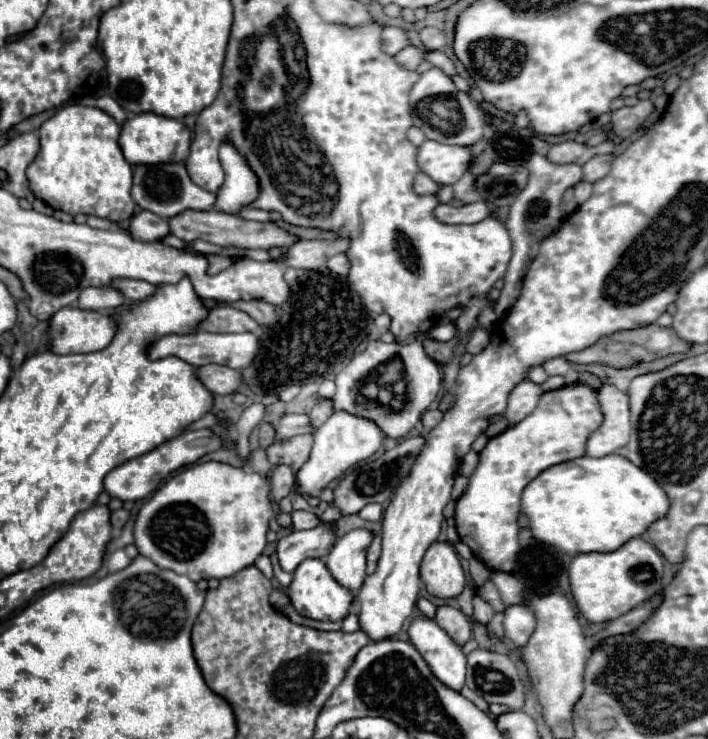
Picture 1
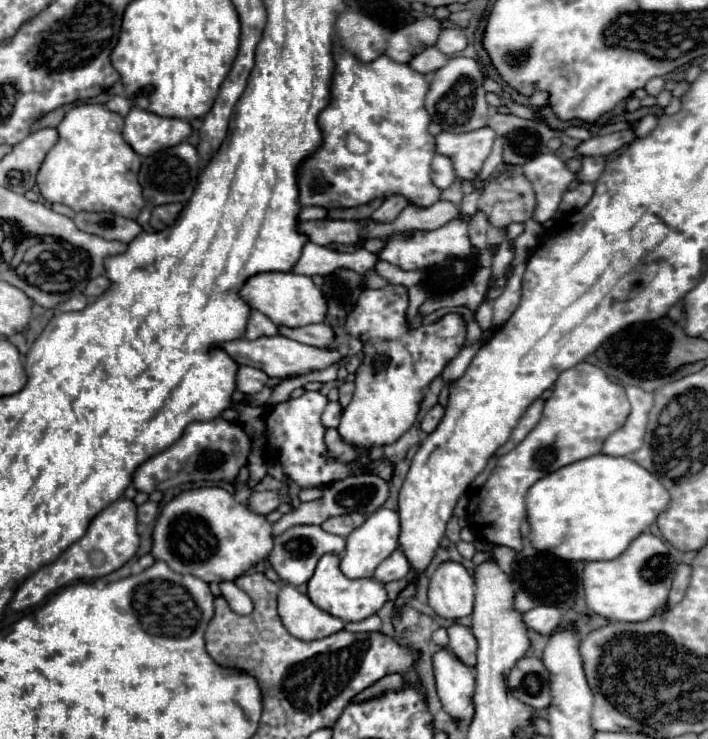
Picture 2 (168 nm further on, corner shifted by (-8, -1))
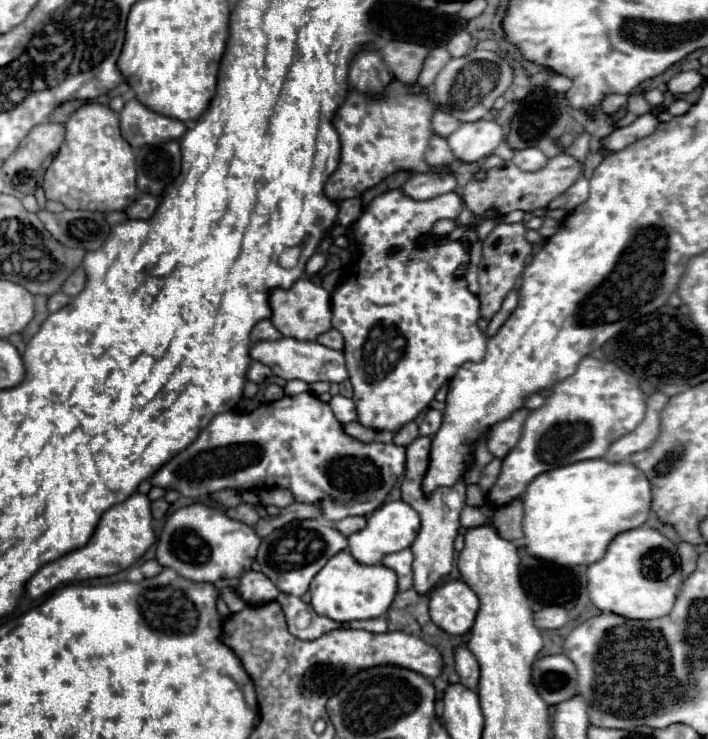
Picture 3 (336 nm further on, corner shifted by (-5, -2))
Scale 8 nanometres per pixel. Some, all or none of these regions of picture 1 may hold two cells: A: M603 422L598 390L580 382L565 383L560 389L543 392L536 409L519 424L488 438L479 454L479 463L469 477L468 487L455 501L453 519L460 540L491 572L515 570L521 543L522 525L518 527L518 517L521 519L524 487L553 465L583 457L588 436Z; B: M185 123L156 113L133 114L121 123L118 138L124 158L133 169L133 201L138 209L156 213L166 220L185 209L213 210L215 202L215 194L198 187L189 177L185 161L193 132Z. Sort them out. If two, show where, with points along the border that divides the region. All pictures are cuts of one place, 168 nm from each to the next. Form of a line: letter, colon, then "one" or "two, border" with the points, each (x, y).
A: one
B: two, border (184, 162), (140, 163), (132, 166)

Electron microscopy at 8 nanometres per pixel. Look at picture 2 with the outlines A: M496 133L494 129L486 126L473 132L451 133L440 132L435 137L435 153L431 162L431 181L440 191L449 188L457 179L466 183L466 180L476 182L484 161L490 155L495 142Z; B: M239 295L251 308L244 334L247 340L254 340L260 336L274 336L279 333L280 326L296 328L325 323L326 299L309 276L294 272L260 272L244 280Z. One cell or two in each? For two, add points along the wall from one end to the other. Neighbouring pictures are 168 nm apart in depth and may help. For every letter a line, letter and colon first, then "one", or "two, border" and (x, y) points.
A: two, border (435, 153), (444, 154), (450, 160), (457, 178)
B: two, border (251, 309), (254, 308), (261, 311), (278, 327)

